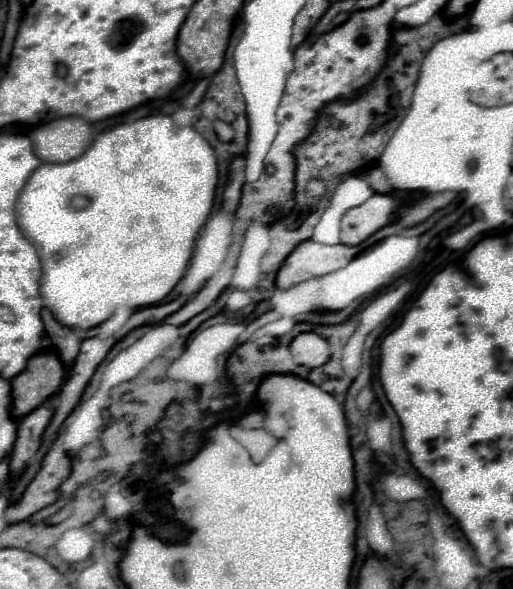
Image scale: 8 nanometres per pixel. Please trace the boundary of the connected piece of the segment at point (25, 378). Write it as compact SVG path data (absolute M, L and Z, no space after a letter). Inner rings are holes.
M57 350L33 354L27 368L11 380L11 418L19 420L39 408L65 380L65 366Z

